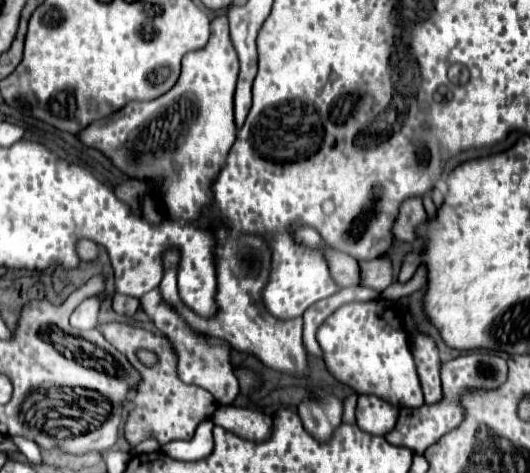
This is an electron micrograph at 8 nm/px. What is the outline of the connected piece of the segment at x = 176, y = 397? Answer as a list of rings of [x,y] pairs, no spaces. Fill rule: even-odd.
[[[117,322],[97,324],[97,330],[105,336],[107,342],[111,342],[121,354],[127,356],[127,360],[137,368],[137,372],[141,376],[141,384],[135,388],[133,410],[127,414],[127,420],[125,420],[125,440],[131,446],[131,452],[147,436],[155,436],[161,446],[165,446],[173,440],[193,438],[195,428],[203,420],[209,420],[213,416],[217,402],[207,390],[203,390],[199,386],[187,386],[179,380],[179,376],[177,376],[177,356],[173,352],[173,346],[169,344],[169,340],[165,336],[155,336],[149,330],[129,326],[129,324],[117,324]],[[139,348],[147,348],[147,350],[157,352],[159,364],[153,366],[153,368],[143,366],[135,356],[135,352]]]

